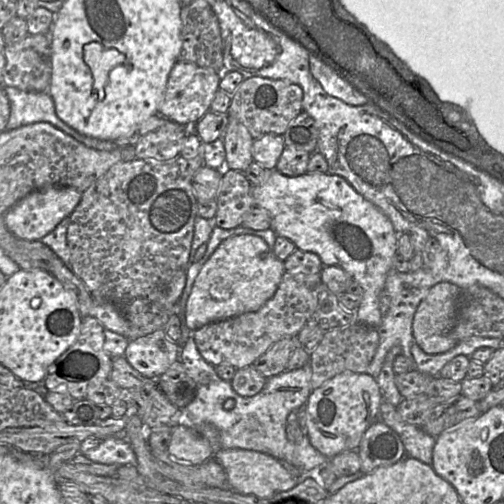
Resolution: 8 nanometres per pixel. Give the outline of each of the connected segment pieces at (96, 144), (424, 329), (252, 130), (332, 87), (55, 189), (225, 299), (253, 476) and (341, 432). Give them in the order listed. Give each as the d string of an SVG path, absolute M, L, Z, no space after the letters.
M4 87L4 89L10 103L10 115L5 126L6 131L45 122L52 124L89 148L110 150L116 147L114 142L84 136L65 124L56 115L53 99L48 92L26 92L14 87Z
M442 282L432 287L419 304L414 315L412 335L416 343L427 354L441 354L458 344L454 337L454 325L462 291L454 284Z
M254 76L244 79L231 95L227 114L242 123L254 140L270 133L282 136L291 121L301 113L302 99L303 91L297 84Z
M309 53L308 62L312 75L329 95L352 106L365 105L370 102L365 95L313 53Z
M48 186L35 190L10 208L3 216L8 231L23 240L40 240L63 219L68 218L79 204L82 192L72 187Z
M249 234L224 240L195 279L185 308L186 326L195 331L209 323L259 310L273 297L285 272L284 261L275 257L262 238Z
M222 448L215 454L215 458L224 468L232 489L245 495L254 495L263 499L290 490L314 474L303 471L299 475L290 474L278 459L253 450Z
M343 373L327 380L322 386L312 390L307 404L307 436L311 445L331 459L349 450L358 449L366 429L379 419L382 393L377 380L367 373Z

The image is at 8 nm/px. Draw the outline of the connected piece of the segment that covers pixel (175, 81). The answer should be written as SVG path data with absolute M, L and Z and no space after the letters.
M178 59L169 74L158 114L185 128L193 129L194 132L196 123L210 110L215 94L219 90L221 76L222 74L210 68Z

